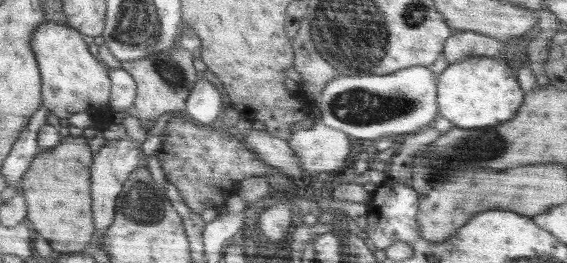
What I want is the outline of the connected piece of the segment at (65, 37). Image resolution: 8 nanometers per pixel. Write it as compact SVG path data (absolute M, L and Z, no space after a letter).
M45 20L41 26L37 26L29 43L39 60L40 75L43 77L43 103L50 112L61 119L85 110L91 114L94 126L107 127L109 116L113 114L109 102L109 70L101 66L95 56L91 56L82 34L68 25Z

